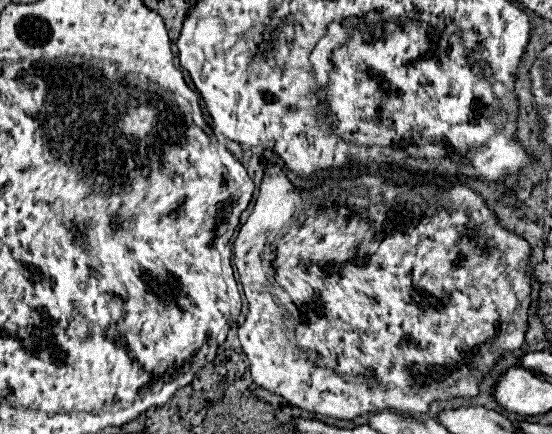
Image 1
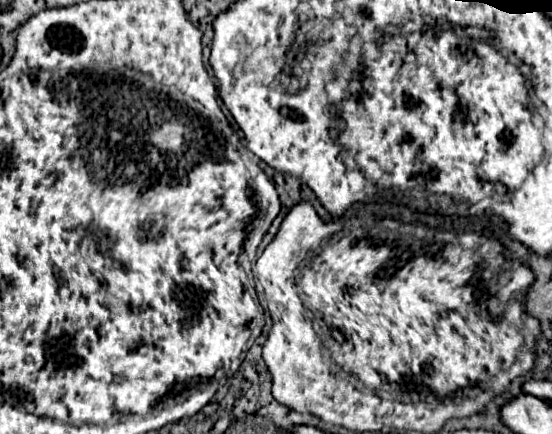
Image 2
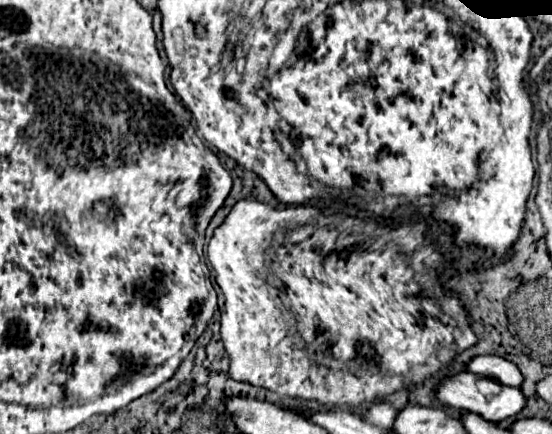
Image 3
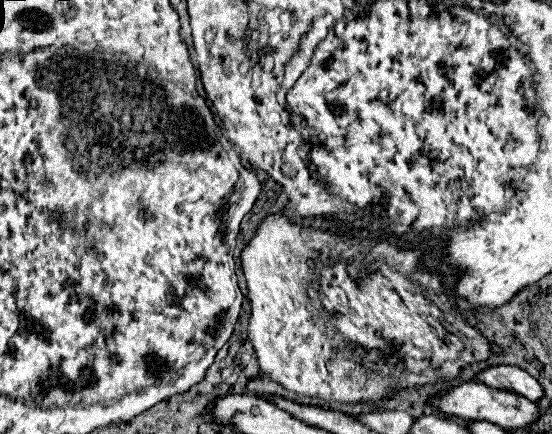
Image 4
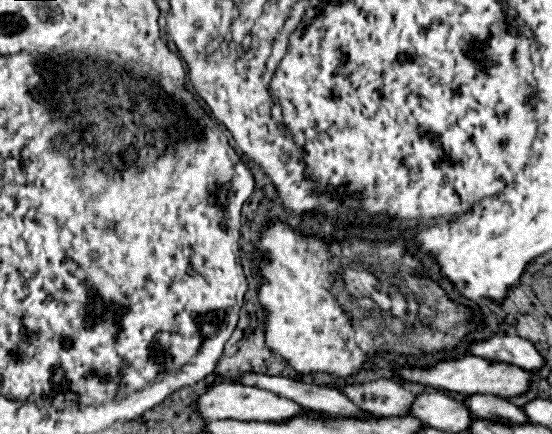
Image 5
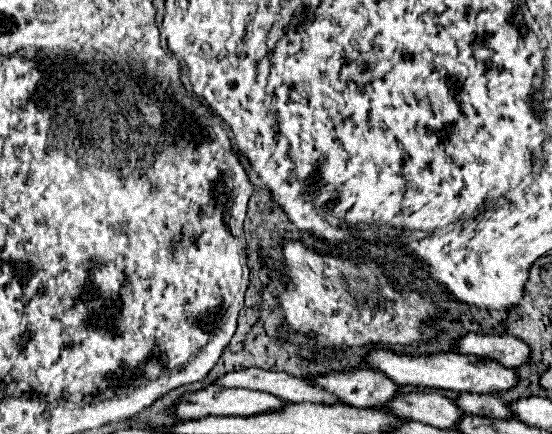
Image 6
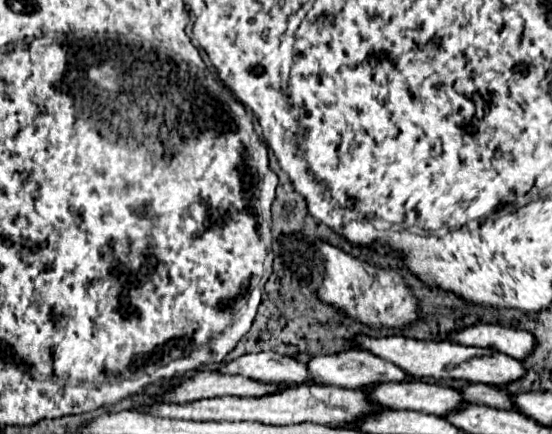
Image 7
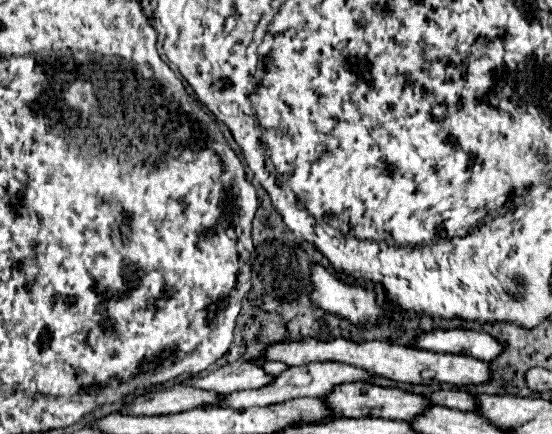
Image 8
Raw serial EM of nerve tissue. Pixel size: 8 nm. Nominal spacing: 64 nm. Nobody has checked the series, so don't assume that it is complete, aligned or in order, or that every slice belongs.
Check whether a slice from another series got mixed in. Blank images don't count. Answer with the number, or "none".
none

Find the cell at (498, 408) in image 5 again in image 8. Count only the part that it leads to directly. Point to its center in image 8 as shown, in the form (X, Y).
(460, 400)

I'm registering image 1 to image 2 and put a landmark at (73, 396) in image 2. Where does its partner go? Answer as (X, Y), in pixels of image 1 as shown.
(55, 386)

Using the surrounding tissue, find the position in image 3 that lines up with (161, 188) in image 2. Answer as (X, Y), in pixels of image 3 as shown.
(112, 171)

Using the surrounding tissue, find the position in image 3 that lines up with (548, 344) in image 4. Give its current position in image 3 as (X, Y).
(524, 329)

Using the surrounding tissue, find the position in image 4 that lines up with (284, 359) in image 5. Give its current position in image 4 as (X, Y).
(278, 370)

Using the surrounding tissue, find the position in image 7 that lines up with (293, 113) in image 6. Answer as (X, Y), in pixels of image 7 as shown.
(319, 102)

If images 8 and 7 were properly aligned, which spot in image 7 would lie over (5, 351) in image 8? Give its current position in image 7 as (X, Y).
(24, 331)

